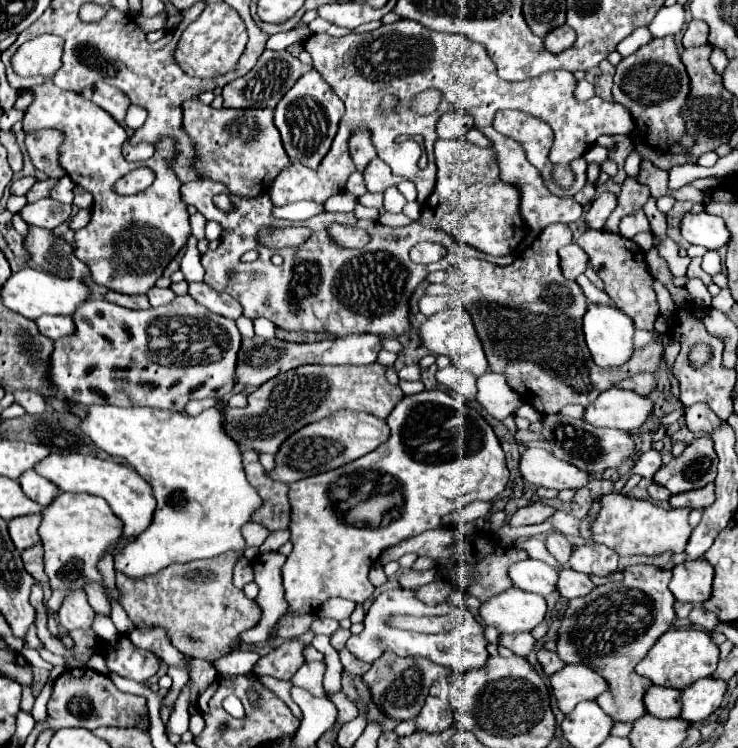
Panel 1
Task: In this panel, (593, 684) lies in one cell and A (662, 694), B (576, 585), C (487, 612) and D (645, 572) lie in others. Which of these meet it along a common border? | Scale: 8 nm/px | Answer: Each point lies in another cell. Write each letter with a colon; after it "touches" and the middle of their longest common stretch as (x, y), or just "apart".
A: apart
B: apart
C: apart
D: touches (597, 672)

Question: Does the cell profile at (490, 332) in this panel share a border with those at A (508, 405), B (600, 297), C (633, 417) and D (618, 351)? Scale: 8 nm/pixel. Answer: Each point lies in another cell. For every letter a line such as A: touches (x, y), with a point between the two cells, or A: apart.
A: touches (507, 384)
B: touches (582, 291)
C: touches (599, 395)
D: touches (589, 349)

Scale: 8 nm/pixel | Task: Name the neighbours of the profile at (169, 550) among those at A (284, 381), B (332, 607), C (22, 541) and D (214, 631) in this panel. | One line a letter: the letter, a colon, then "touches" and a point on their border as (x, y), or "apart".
A: touches (228, 432)
B: apart
C: apart
D: touches (170, 564)

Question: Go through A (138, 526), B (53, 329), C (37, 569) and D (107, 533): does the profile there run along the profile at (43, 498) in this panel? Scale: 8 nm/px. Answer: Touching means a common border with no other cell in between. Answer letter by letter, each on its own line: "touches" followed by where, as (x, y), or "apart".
A: touches (48, 479)
B: apart
C: apart
D: touches (53, 501)

